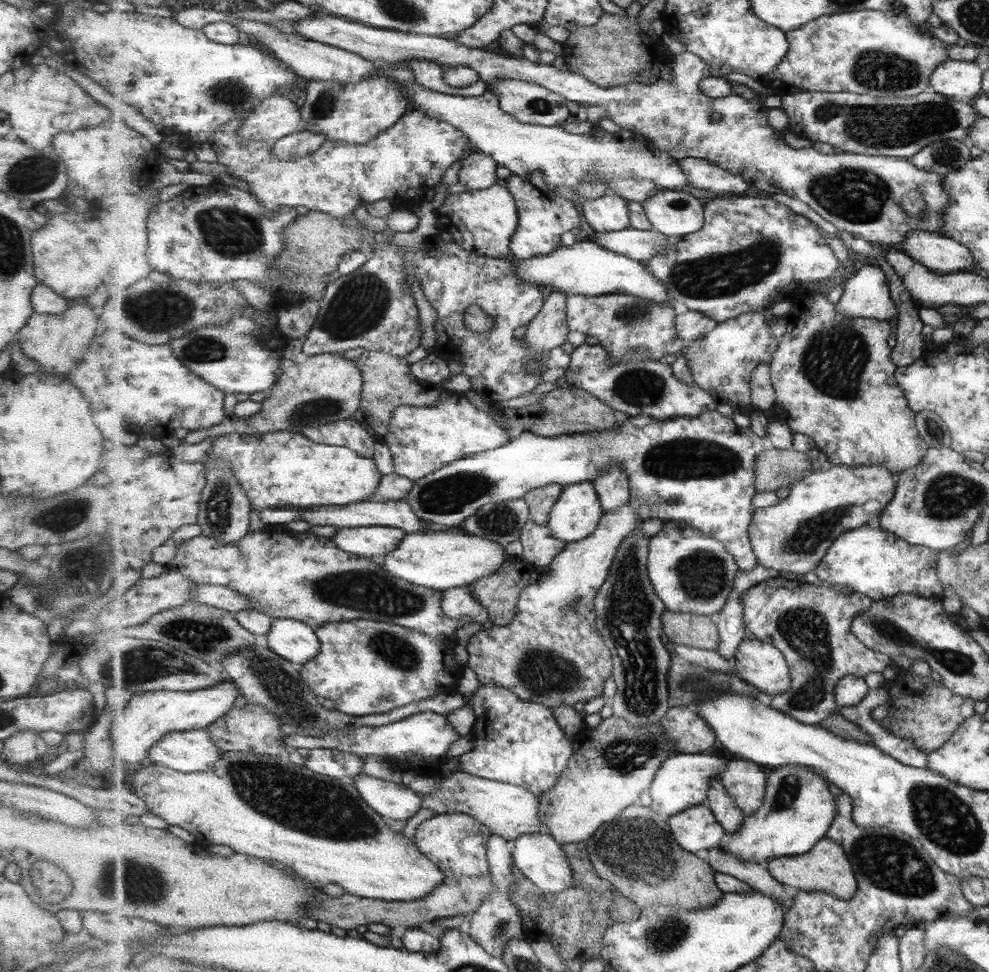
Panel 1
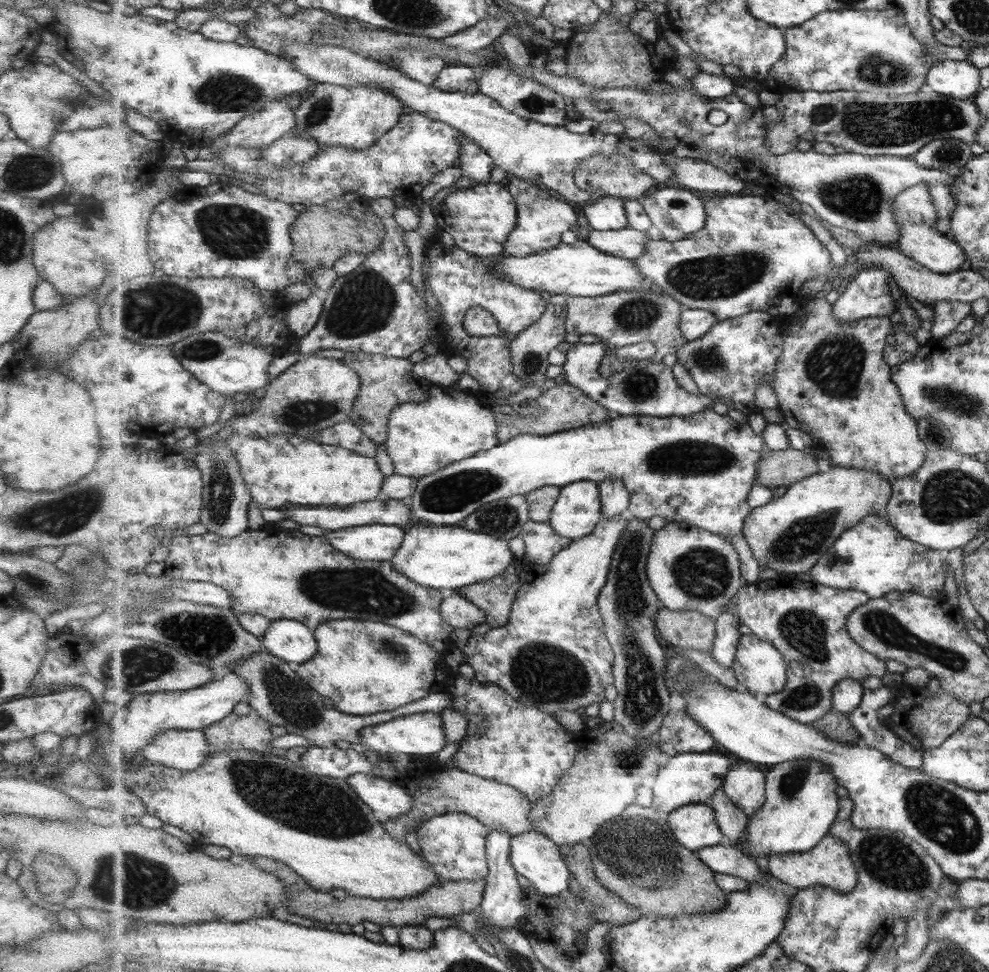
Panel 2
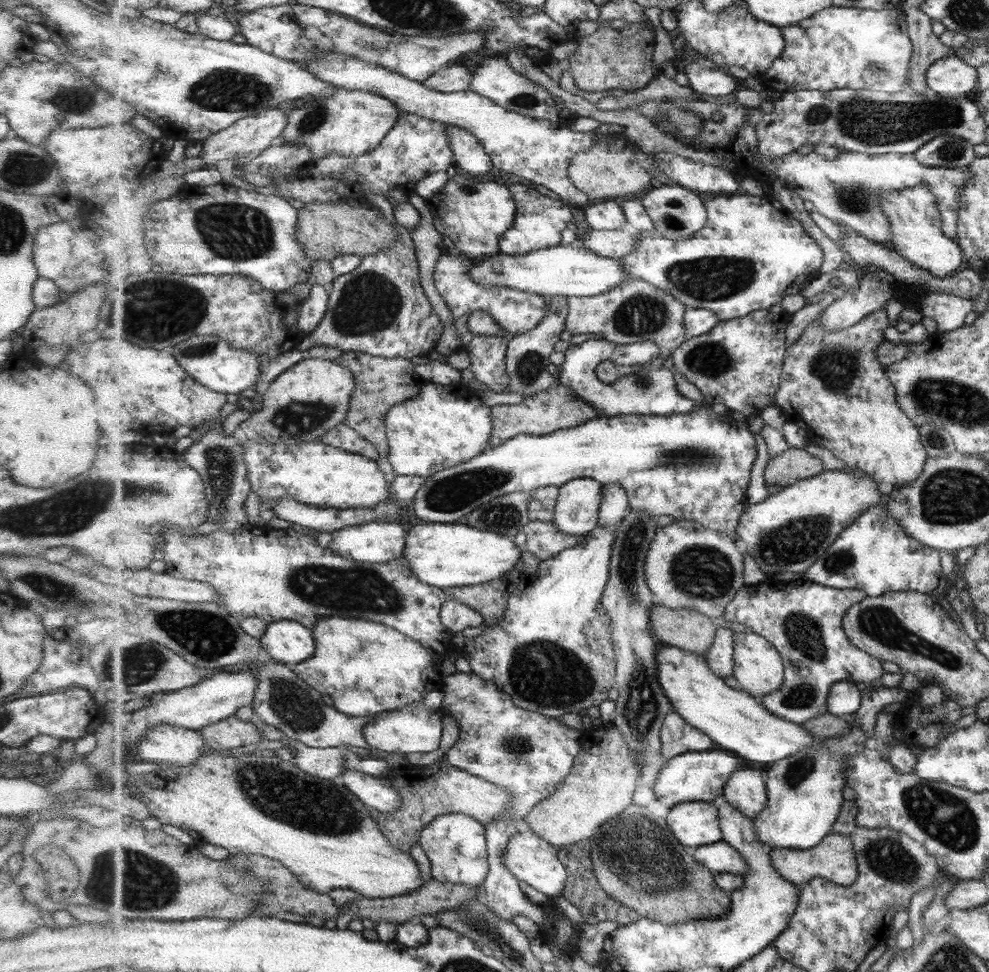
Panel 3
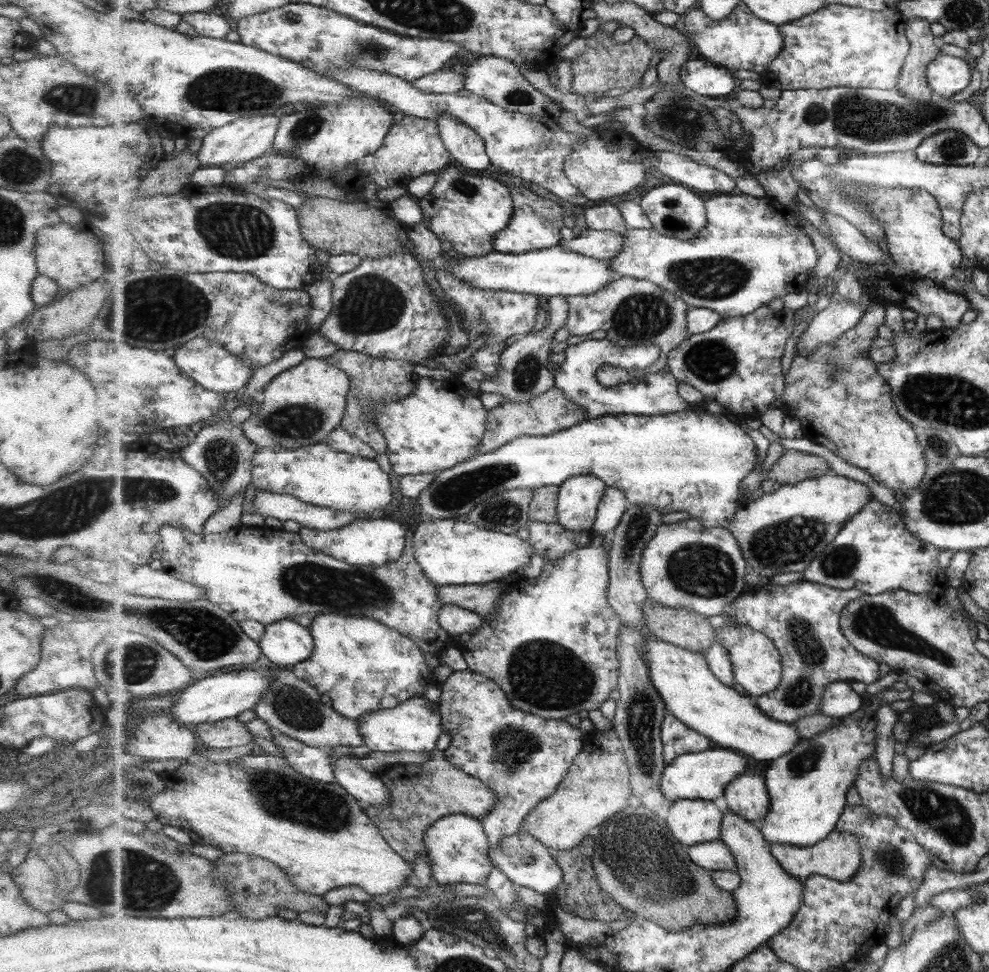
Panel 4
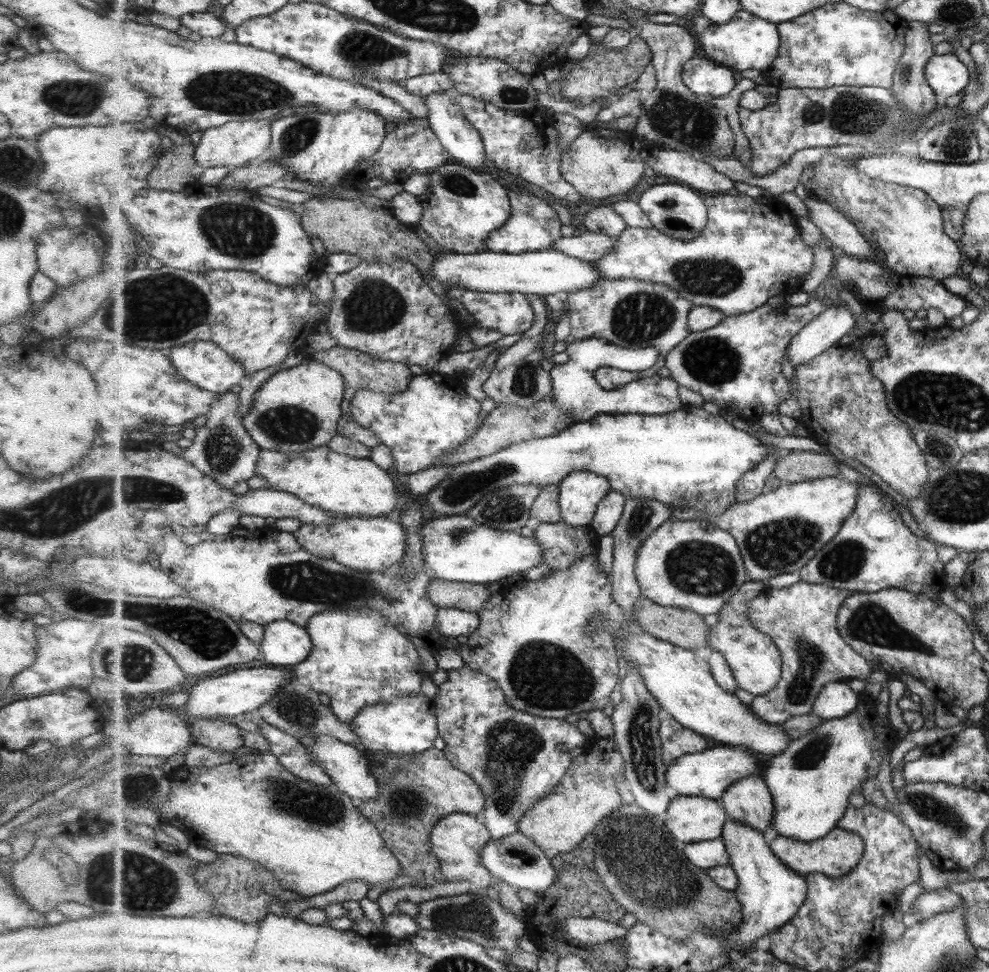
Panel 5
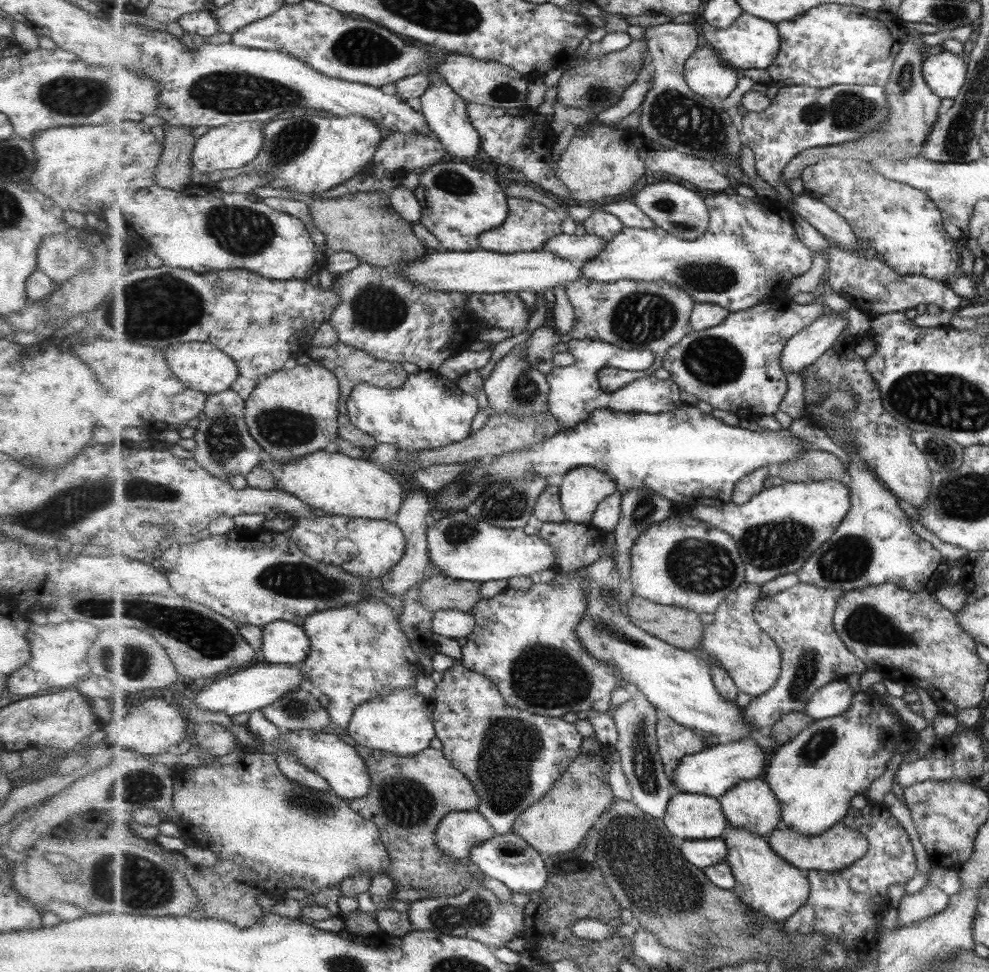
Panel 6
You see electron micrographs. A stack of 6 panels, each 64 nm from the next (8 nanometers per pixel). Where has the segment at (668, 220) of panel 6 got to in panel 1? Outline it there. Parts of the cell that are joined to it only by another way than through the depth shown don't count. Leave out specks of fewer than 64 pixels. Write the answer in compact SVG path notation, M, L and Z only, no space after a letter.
M662 190L665 192L658 192L643 202L646 214L655 230L667 235L667 237L681 239L697 233L703 228L706 221L706 198L699 194L693 196L693 194L689 194L690 191Z

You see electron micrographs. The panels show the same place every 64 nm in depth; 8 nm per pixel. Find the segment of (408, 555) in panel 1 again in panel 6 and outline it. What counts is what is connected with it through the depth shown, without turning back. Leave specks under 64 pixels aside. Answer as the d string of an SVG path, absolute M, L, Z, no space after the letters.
M454 511L447 517L432 522L427 529L431 563L455 580L489 582L507 580L515 576L531 576L535 572L558 566L555 546L539 534L527 535L523 529L499 528L495 523L479 520L469 512Z

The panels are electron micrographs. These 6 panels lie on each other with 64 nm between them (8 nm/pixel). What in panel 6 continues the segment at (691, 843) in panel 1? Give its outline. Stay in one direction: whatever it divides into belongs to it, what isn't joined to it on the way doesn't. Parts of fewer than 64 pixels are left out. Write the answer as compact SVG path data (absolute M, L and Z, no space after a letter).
M676 791L668 808L663 822L679 838L719 839L730 826L722 803L707 794Z

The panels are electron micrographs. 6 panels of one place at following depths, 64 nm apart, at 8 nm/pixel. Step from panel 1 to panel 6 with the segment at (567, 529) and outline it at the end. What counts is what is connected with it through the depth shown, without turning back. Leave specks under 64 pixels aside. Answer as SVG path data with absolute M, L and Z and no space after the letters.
M591 466L571 470L564 476L560 485L562 508L566 511L567 521L577 524L591 524L599 503L618 491L618 483L607 471L593 469Z

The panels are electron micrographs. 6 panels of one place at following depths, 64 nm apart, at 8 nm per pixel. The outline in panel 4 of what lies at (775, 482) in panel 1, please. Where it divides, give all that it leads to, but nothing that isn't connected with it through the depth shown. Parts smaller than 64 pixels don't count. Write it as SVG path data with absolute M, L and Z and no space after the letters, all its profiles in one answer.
M787 449L785 455L776 461L766 476L783 485L797 484L797 482L817 478L829 472L833 472L833 470L821 456Z

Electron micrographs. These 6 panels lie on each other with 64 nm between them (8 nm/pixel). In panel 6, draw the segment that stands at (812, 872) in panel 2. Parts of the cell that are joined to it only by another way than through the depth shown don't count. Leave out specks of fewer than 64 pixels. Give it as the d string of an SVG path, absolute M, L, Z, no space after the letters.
M839 822L828 832L815 837L798 834L798 831L790 830L789 827L778 828L770 834L768 842L787 862L804 872L817 870L838 876L839 872L860 862L870 850L870 843L866 836L861 831L846 826L845 822Z

